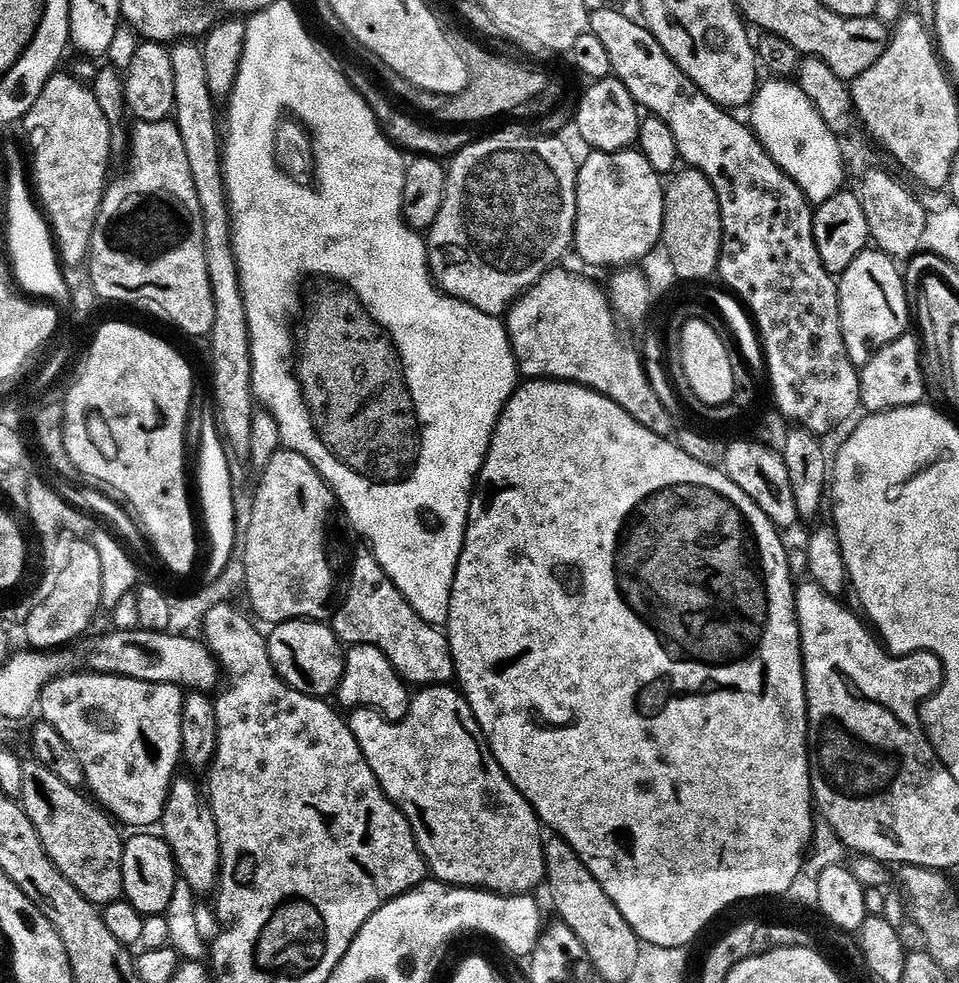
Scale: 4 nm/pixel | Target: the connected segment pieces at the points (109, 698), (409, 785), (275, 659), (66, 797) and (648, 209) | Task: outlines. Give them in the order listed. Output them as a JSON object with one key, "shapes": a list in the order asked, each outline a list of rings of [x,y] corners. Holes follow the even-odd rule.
{"shapes":[[[[80,671],[59,676],[44,687],[38,705],[39,715],[44,715],[41,716],[43,723],[52,724],[54,730],[58,730],[60,737],[76,753],[77,760],[81,756],[88,764],[92,764],[92,760],[104,760],[104,756],[92,756],[92,748],[108,748],[108,776],[96,772],[96,790],[91,795],[100,792],[96,800],[102,796],[108,800],[103,811],[115,817],[125,829],[155,829],[164,817],[172,789],[168,776],[177,779],[177,767],[182,764],[185,693],[177,687],[168,692],[168,684],[144,688],[144,682],[126,676]],[[152,700],[156,700],[156,708],[152,708]],[[164,700],[168,700],[168,708],[164,708]]],[[[424,686],[417,692],[420,693],[417,696],[415,693],[411,697],[408,712],[401,720],[395,722],[385,720],[380,713],[375,712],[372,708],[353,708],[347,713],[346,721],[370,766],[370,770],[376,775],[380,788],[410,822],[412,832],[416,835],[416,844],[424,856],[427,871],[440,883],[456,884],[460,888],[483,888],[485,892],[499,892],[501,896],[523,896],[535,893],[537,891],[535,888],[544,884],[544,861],[546,859],[544,844],[540,841],[542,825],[540,817],[536,815],[536,810],[526,802],[523,794],[508,781],[502,766],[498,766],[498,762],[488,751],[480,735],[480,727],[472,716],[472,711],[464,701],[463,695],[455,687]]],[[[288,620],[267,633],[268,654],[276,674],[294,690],[307,696],[328,698],[339,689],[344,677],[345,645],[327,623],[315,620]]],[[[39,762],[29,763],[24,769],[24,789],[19,799],[53,866],[92,904],[107,906],[124,894],[124,840],[120,836],[121,829],[80,795],[77,789],[66,786],[58,774]]],[[[639,150],[623,152],[587,153],[576,173],[576,234],[574,252],[577,252],[592,268],[608,268],[607,270],[623,270],[636,266],[654,251],[661,243],[663,234],[663,204],[665,181],[661,173],[646,162]]]]}

